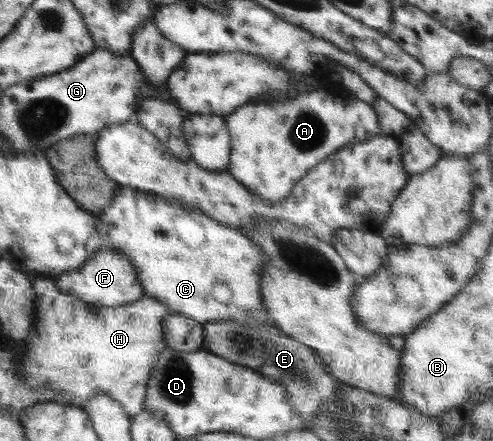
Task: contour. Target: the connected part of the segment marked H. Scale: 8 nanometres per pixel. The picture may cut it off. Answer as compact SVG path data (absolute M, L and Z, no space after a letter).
M54 277L49 279L36 279L32 283L36 292L36 323L34 331L30 333L29 349L19 360L19 371L25 377L27 387L31 389L53 389L53 391L65 391L70 394L68 405L82 407L90 400L90 396L96 392L106 392L110 397L119 401L127 415L131 418L145 410L146 392L154 365L159 361L159 356L169 346L164 341L162 321L164 317L173 315L172 308L154 298L143 296L142 299L131 304L107 306L98 302L84 301L70 294L64 294Z

